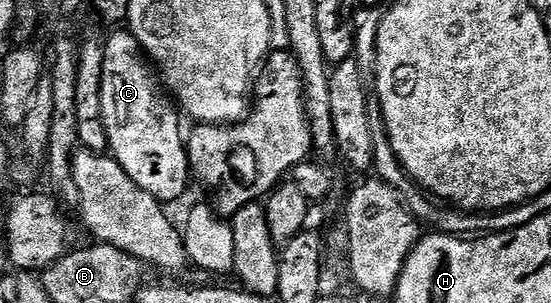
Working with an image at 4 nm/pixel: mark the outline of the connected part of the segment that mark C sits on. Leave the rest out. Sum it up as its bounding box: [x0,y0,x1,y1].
[102,30,190,201]

